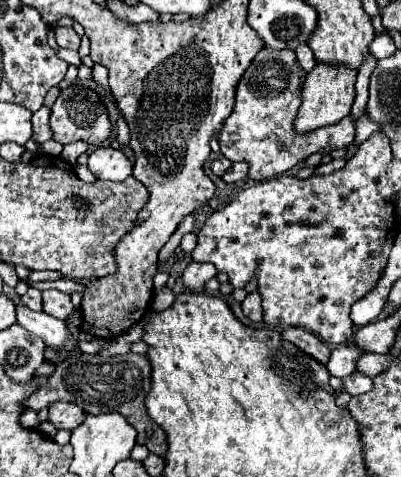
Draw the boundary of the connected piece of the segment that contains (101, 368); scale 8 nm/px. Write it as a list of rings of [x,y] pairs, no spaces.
[[[133,352],[125,356],[107,356],[107,354],[79,356],[79,358],[67,358],[59,362],[49,382],[41,386],[39,390],[35,390],[23,402],[23,406],[39,412],[41,408],[47,408],[53,402],[65,400],[65,402],[75,402],[87,414],[119,412],[137,430],[139,444],[147,446],[153,454],[165,456],[169,450],[167,434],[163,428],[159,428],[159,424],[155,424],[149,418],[147,408],[145,408],[145,396],[149,394],[149,388],[151,388],[151,364],[147,356],[133,354]]]

